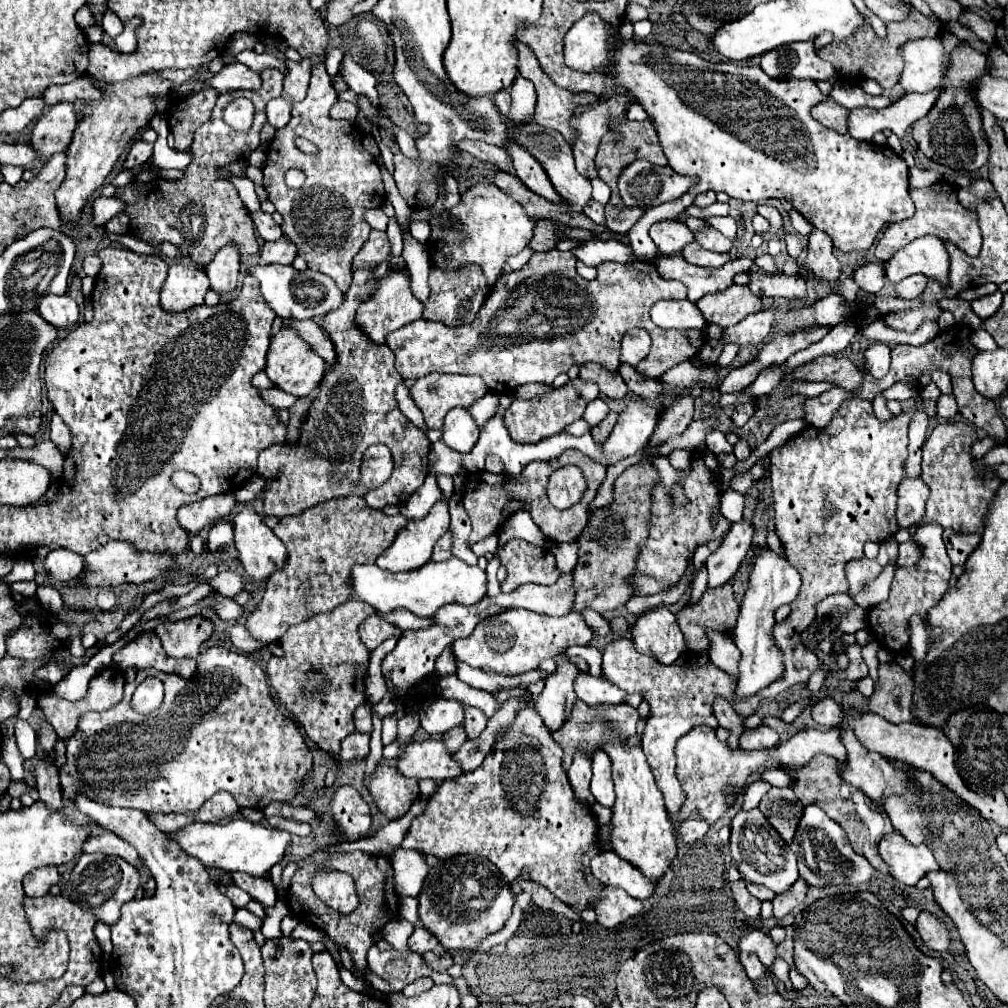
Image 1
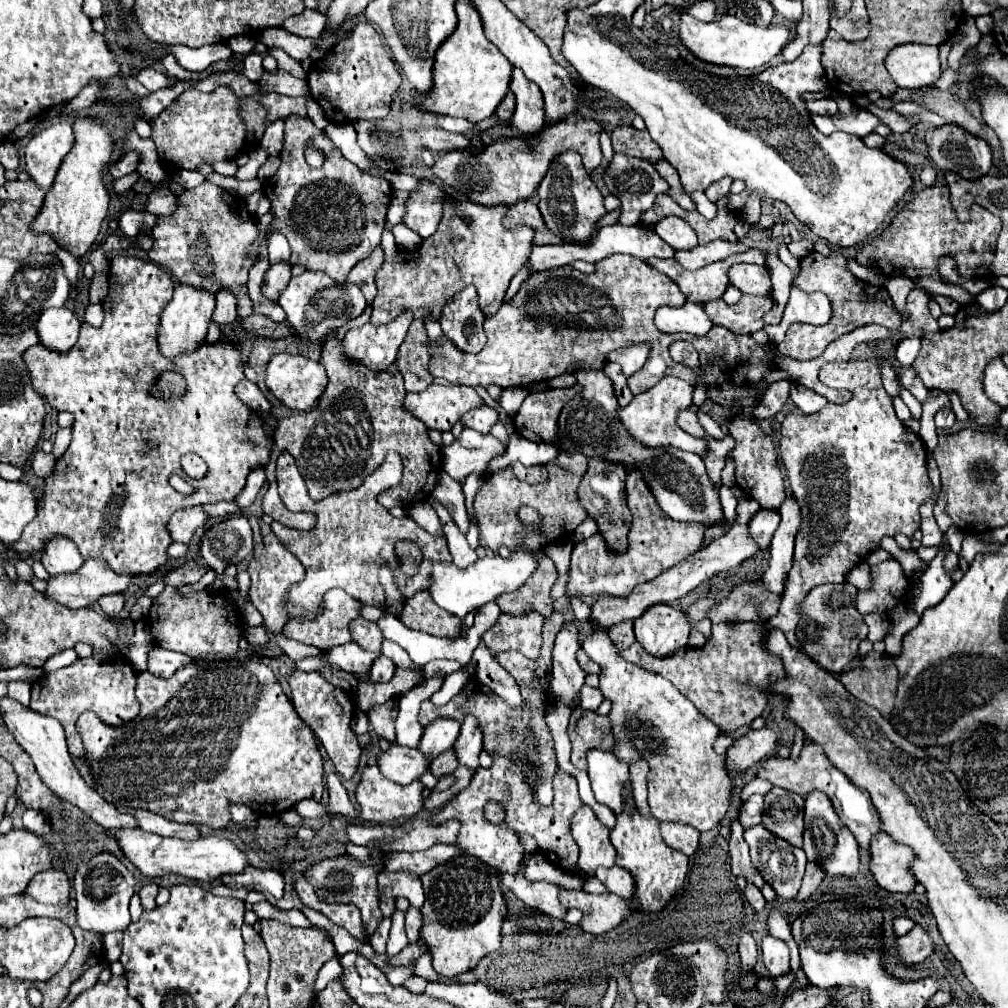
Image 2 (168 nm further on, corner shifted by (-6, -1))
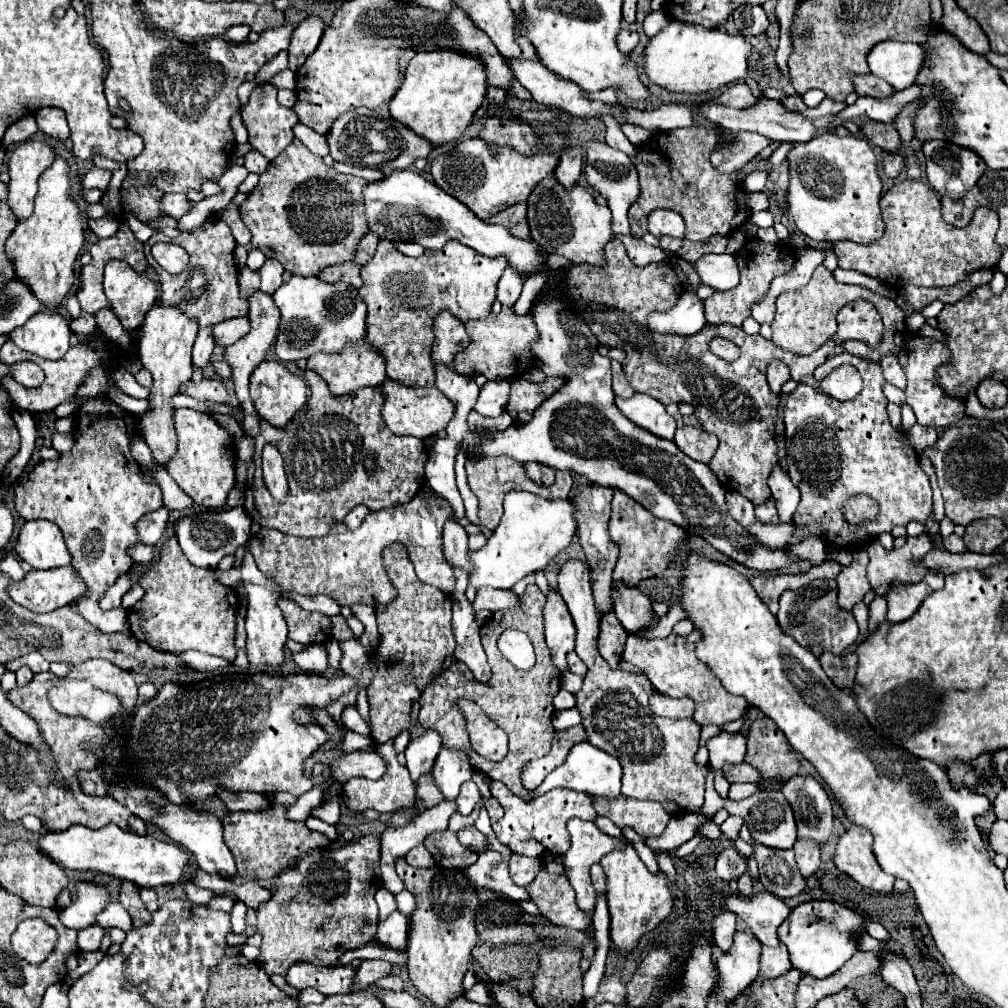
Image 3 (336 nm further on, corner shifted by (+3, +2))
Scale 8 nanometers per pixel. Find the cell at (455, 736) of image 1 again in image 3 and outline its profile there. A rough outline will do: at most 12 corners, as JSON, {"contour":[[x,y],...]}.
{"contour":[[432,773],[416,781],[416,801],[424,809],[438,805],[444,795],[434,785]]}

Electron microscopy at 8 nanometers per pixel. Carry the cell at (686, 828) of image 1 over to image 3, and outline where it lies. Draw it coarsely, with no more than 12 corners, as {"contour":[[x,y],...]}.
{"contour":[[592,797],[598,815],[640,837],[658,837],[670,821],[656,801]]}

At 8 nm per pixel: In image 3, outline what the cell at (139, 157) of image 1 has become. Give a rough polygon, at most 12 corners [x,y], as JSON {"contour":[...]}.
{"contour":[[92,167],[82,177],[84,189],[108,191],[112,173]]}

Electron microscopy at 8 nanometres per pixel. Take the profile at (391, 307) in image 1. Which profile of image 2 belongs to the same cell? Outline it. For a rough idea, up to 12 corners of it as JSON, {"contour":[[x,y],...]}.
{"contour":[[413,314],[389,324],[369,322],[343,338],[345,354],[371,370],[385,370]]}

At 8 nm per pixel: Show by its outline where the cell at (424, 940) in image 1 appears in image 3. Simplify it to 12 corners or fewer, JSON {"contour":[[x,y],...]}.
{"contour":[[362,961],[356,969],[356,989],[366,989],[390,975],[388,961]]}

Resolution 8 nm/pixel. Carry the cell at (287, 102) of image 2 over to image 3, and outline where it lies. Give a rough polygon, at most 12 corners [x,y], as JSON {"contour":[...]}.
{"contour":[[258,85],[242,107],[250,143],[268,161],[294,141],[298,117]]}

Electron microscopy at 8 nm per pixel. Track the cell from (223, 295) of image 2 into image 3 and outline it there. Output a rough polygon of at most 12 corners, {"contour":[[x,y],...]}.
{"contour":[[212,327],[200,329],[194,353],[194,369],[208,367],[214,349]]}

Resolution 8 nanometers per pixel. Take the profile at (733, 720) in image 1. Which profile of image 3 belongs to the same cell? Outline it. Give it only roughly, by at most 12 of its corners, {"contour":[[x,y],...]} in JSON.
{"contour":[[732,847],[716,861],[722,881],[738,879],[748,869],[746,859]]}

